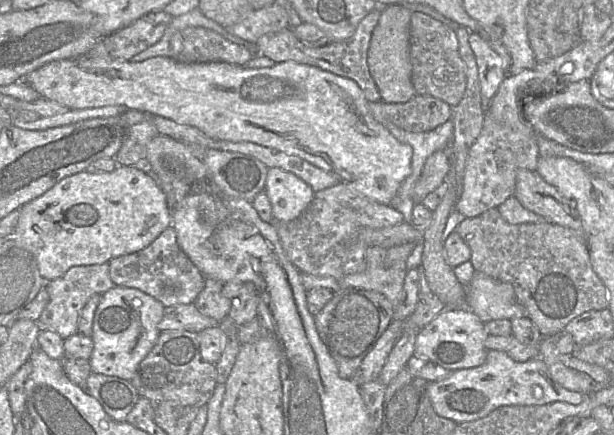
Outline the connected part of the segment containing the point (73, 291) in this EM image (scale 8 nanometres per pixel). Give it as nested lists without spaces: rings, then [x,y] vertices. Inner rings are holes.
[[[109,264],[75,266],[62,277],[46,282],[49,302],[37,321],[40,329],[48,329],[66,339],[78,332],[78,319],[89,299],[96,294],[103,295],[116,285],[110,277]]]

